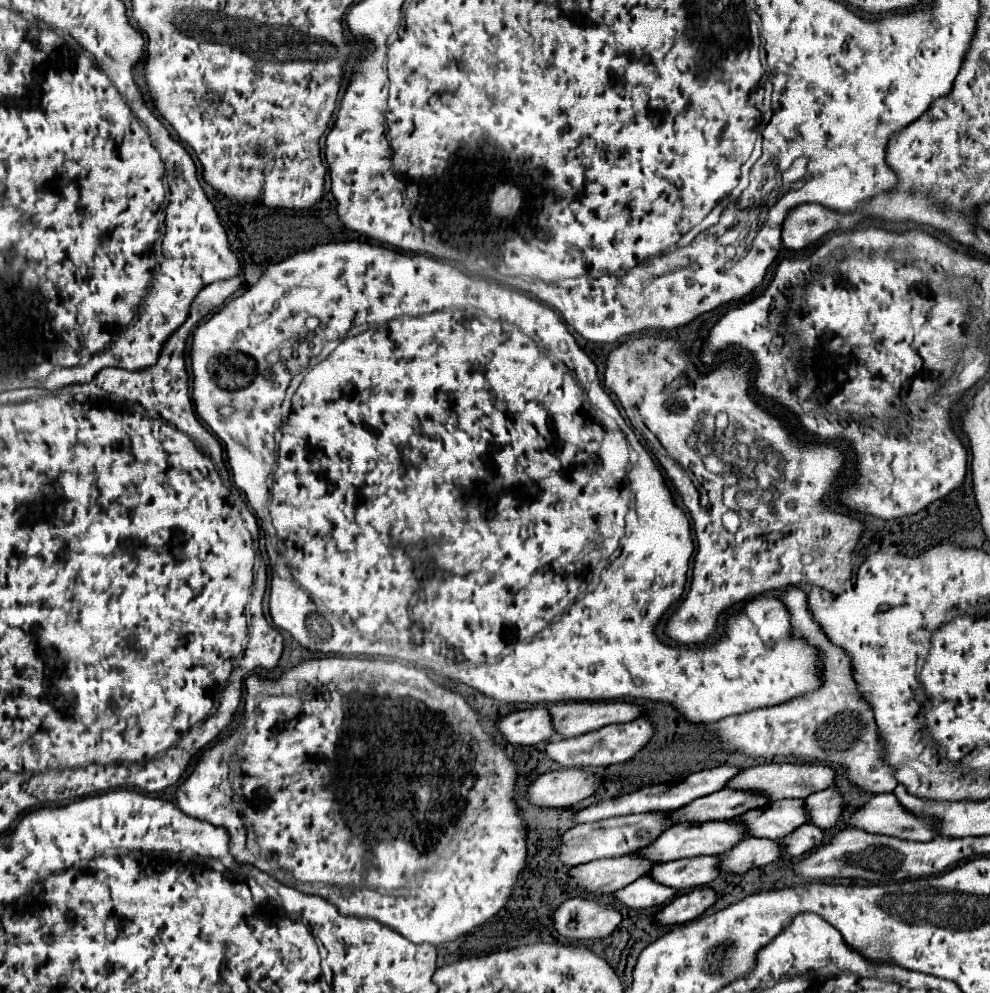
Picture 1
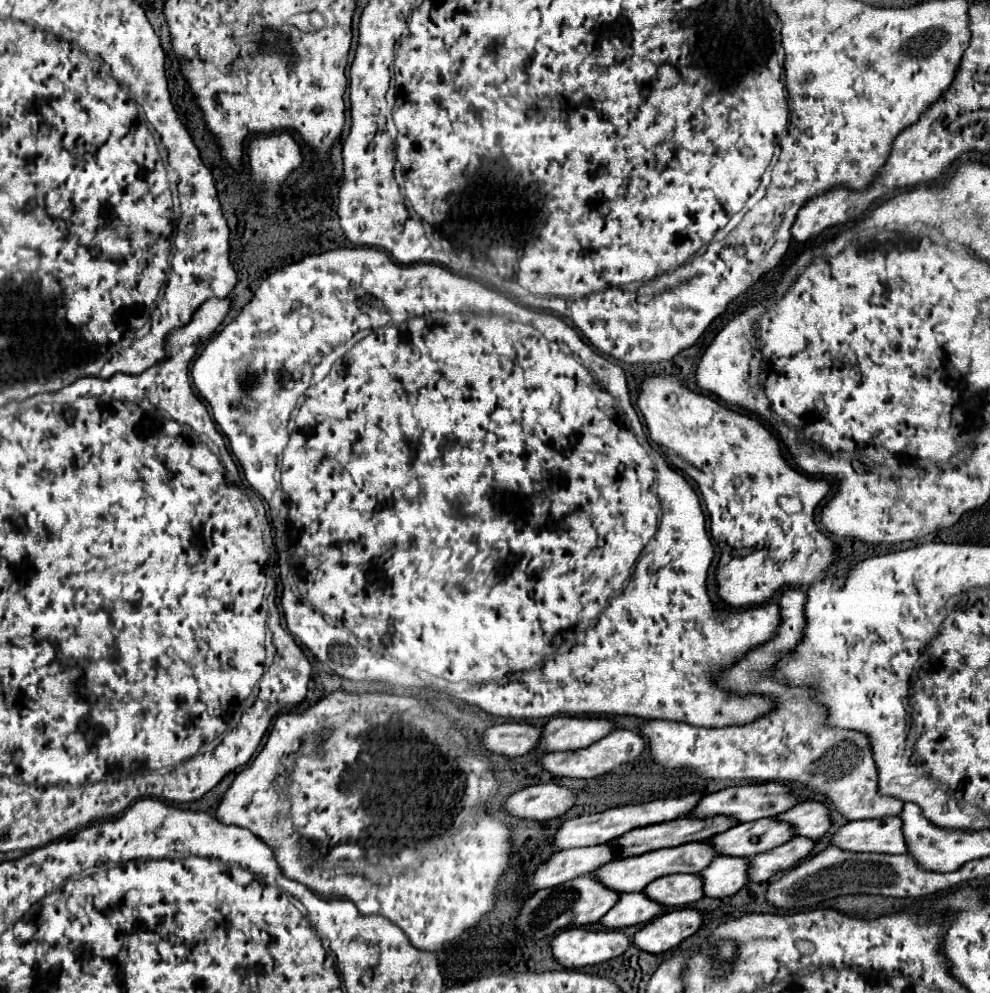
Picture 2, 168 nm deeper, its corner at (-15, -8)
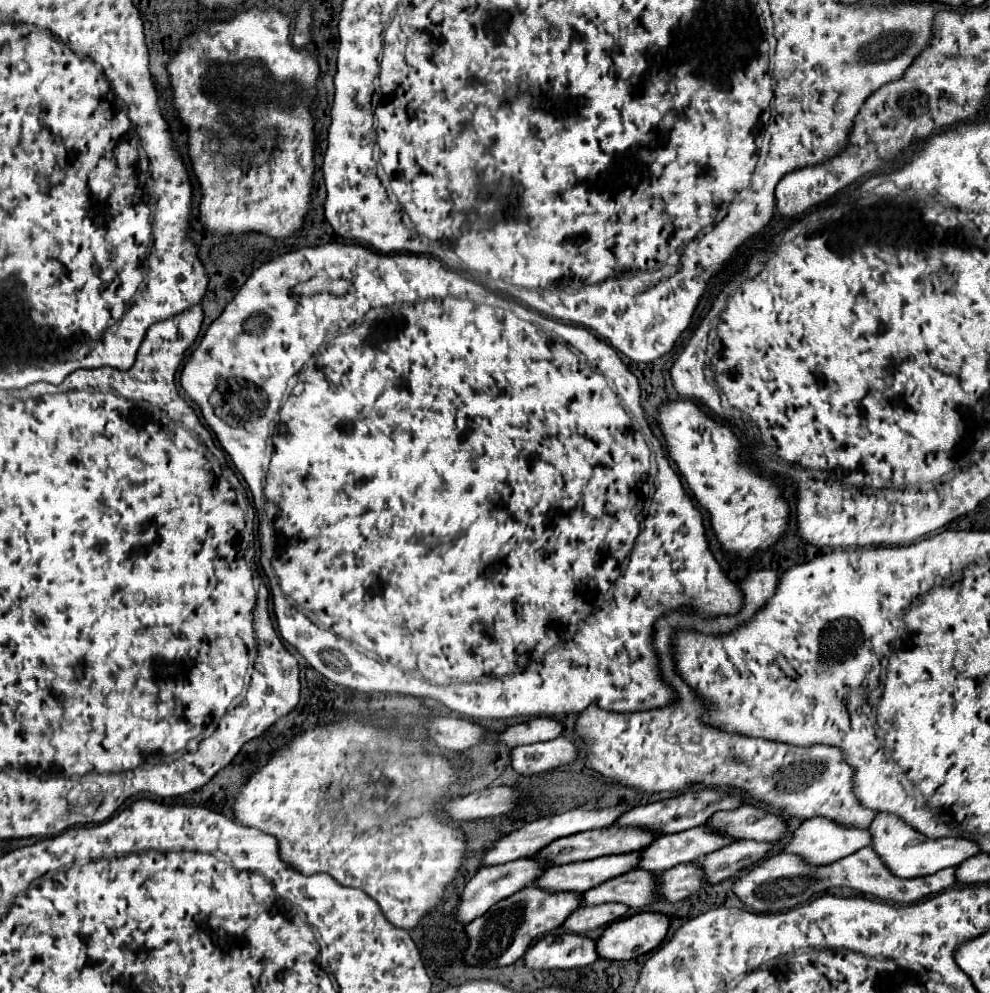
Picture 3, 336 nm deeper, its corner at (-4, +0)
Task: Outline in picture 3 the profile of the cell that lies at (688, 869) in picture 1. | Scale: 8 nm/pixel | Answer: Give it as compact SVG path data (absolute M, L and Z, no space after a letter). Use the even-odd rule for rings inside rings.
M641 870L625 872L581 894L581 906L605 902L621 902L633 910L649 906L653 902L653 874Z

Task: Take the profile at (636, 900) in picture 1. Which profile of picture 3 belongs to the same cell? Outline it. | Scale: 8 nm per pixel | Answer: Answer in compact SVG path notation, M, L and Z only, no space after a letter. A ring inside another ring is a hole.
M599 904L593 908L577 908L569 918L563 922L563 928L571 934L585 934L589 930L607 926L629 912L625 904Z

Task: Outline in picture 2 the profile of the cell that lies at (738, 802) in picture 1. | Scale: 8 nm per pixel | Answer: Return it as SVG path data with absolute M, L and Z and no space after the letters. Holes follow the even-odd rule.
M710 816L710 818L676 818L670 822L660 822L660 824L652 824L652 826L644 826L644 828L636 828L632 832L626 832L624 836L616 838L612 844L614 848L620 852L620 856L636 856L636 854L644 854L648 850L658 850L658 848L672 848L672 846L680 846L692 840L708 840L720 832L730 830L732 826L736 826L738 820L730 818L730 816Z

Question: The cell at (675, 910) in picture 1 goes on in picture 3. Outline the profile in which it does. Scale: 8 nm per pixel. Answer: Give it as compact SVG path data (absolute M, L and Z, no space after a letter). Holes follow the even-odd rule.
M641 912L617 920L605 928L597 940L597 954L605 960L631 960L655 950L669 928L665 914Z

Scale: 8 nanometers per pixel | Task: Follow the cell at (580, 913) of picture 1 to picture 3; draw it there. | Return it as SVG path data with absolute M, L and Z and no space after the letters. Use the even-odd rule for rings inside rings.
M547 934L525 954L525 966L531 970L571 970L585 968L597 960L595 942L579 934Z

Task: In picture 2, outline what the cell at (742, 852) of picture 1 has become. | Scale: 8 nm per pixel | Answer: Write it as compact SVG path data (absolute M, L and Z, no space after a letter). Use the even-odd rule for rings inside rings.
M718 856L700 876L704 878L704 894L710 898L724 898L744 888L748 880L750 858L746 856Z

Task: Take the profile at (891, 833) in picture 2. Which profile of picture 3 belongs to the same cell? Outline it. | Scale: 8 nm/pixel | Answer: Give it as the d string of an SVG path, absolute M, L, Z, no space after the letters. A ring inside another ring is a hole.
M809 818L805 820L795 832L791 842L783 848L787 854L795 854L803 858L809 866L827 866L835 860L841 860L859 848L869 846L869 830L857 830L857 828L839 828L839 824L833 824L833 820L825 818Z

